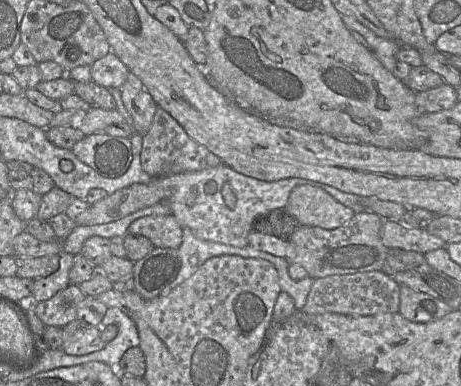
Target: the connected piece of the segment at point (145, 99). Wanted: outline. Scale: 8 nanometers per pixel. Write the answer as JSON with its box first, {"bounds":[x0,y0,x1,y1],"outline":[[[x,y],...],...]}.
{"bounds":[119,72,158,136],"outline":[[[131,72],[119,89],[123,104],[133,119],[135,131],[144,136],[153,122],[158,107],[156,102],[141,80]]]}

